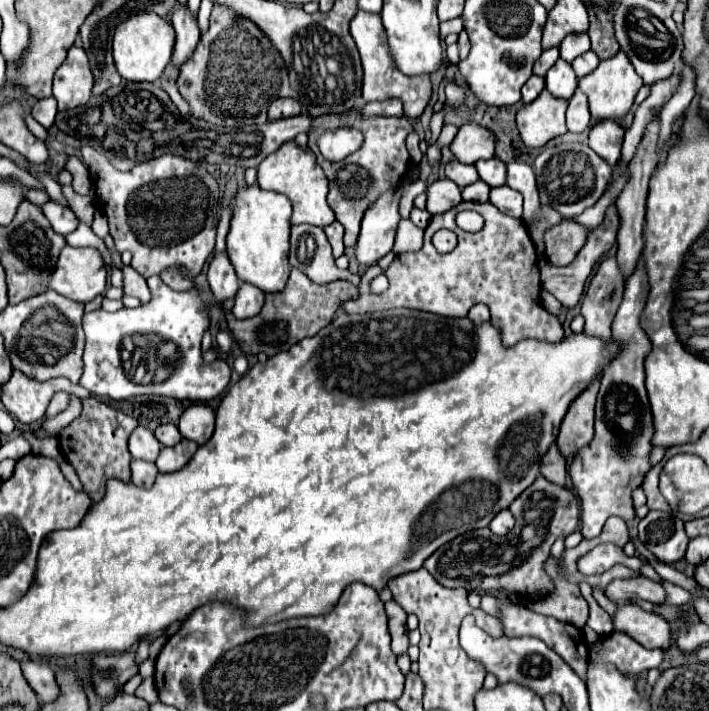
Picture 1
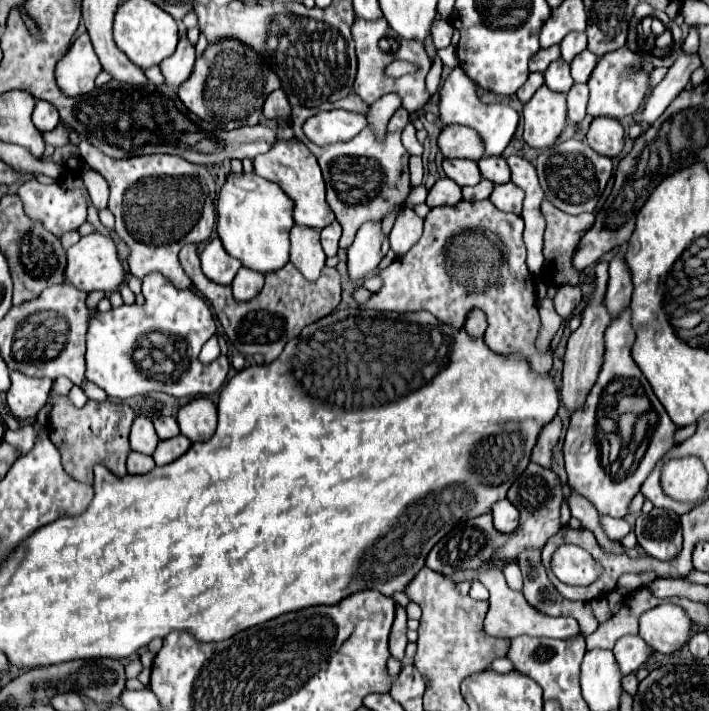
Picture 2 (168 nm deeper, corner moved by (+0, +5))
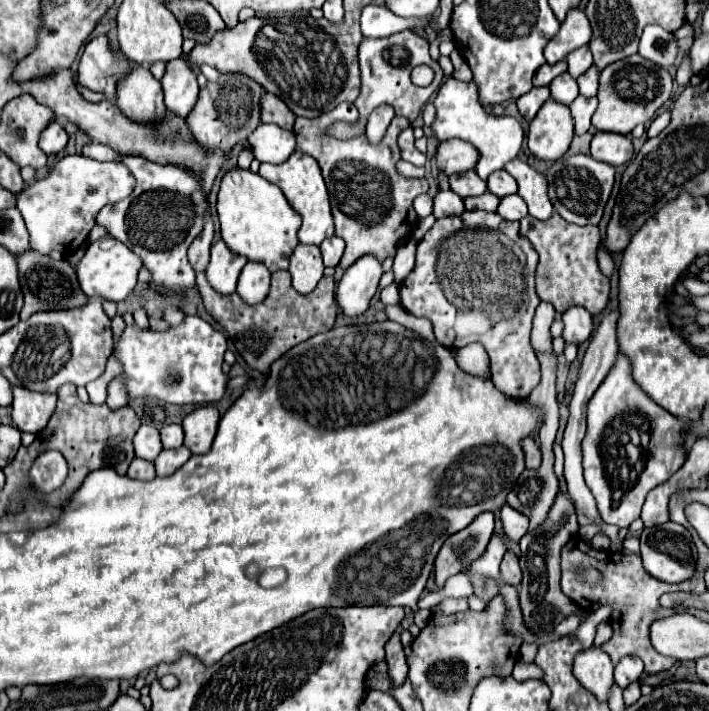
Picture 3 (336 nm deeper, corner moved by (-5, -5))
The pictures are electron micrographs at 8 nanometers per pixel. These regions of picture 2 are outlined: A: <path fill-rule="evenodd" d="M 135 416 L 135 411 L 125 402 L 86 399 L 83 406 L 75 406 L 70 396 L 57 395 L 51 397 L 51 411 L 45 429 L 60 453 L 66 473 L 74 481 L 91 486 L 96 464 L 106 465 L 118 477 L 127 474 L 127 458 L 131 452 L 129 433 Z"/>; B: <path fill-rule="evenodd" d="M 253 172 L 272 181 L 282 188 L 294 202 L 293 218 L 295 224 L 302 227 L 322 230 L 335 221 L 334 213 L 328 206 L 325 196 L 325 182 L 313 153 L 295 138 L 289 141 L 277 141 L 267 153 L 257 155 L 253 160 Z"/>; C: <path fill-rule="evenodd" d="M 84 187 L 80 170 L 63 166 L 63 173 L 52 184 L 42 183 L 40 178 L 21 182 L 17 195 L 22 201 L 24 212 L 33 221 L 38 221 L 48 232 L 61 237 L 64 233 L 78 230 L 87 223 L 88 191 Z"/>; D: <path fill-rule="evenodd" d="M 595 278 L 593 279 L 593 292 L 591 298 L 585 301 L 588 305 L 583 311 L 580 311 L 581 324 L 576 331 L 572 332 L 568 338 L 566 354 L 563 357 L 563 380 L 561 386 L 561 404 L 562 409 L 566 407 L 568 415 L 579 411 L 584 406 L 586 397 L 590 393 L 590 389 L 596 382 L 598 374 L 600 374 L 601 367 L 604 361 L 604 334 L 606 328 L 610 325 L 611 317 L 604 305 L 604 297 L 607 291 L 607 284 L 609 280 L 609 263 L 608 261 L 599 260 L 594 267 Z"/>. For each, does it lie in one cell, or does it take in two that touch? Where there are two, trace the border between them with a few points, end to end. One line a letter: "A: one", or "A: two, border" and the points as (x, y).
A: one
B: one
C: one
D: one

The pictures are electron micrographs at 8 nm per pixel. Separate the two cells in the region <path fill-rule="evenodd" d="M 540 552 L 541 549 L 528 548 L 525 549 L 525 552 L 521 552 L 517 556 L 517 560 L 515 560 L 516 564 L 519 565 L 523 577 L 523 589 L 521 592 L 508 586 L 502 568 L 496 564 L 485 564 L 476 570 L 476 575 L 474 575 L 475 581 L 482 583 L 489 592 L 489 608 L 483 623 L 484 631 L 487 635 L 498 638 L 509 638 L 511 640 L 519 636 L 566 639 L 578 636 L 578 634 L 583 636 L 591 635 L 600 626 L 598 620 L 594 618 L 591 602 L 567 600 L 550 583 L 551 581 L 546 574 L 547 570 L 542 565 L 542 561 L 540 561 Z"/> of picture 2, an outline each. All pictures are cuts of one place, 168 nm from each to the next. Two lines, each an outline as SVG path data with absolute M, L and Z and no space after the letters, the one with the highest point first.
M525 549L525 552L521 552L515 560L516 564L519 565L520 572L523 577L523 589L521 593L524 594L524 598L528 601L529 605L536 611L539 611L543 615L552 616L552 617L562 617L562 616L572 616L575 621L579 623L579 629L581 635L588 636L591 633L594 633L600 623L598 620L595 620L593 609L591 607L591 602L583 601L572 601L565 599L561 593L559 593L555 586L550 583L548 578L547 570L542 565L541 549Z
M485 564L476 570L475 581L488 589L489 608L483 623L484 631L491 637L513 639L519 636L566 639L581 634L578 621L572 616L552 617L534 610L524 598L524 594L511 589L502 568L496 564Z

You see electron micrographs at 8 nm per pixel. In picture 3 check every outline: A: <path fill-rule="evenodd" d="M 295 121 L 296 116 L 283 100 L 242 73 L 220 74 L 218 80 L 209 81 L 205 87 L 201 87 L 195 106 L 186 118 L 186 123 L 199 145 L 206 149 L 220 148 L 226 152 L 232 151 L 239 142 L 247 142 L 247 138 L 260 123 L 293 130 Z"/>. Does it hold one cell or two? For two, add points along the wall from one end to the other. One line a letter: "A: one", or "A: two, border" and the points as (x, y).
A: two, border (267, 91), (262, 96), (260, 102), (260, 120), (262, 122)

